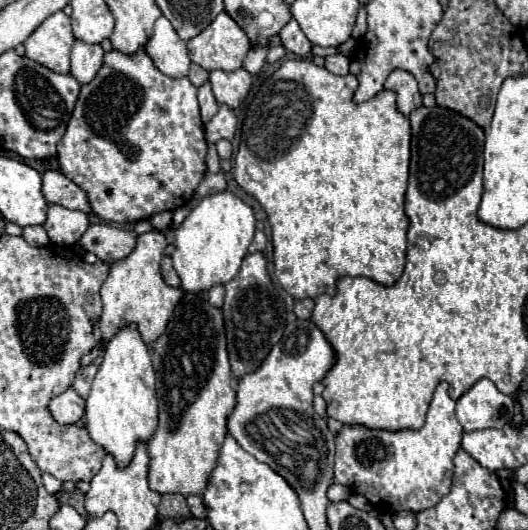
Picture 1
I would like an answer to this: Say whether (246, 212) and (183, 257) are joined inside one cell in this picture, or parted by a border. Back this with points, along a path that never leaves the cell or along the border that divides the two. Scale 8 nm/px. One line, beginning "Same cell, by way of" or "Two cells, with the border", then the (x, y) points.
Same cell, by way of (234, 215), (199, 256)

